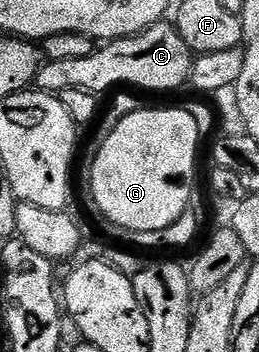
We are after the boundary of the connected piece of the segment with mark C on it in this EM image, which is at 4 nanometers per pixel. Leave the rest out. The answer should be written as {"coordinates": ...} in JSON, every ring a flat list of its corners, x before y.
{"coordinates":[[167,21,154,23,139,35,127,39,117,39,92,50,89,57,77,61,47,61,39,68,34,86,48,93,58,93,65,89,85,89,104,93,110,87,128,83,128,88,144,87,147,91,175,91,191,78,193,52,181,41,181,33]]}

